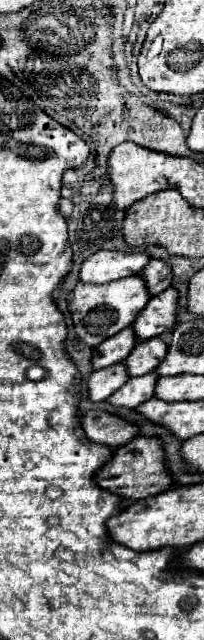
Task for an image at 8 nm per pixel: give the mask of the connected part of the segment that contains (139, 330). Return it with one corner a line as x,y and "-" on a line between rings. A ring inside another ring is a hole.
167,288
165,292
153,296
151,302
147,302
147,306
141,310
139,318
135,318
131,328
135,330
135,336
139,340
149,340
163,334
165,330
171,330
175,326
175,318
177,318
177,290

